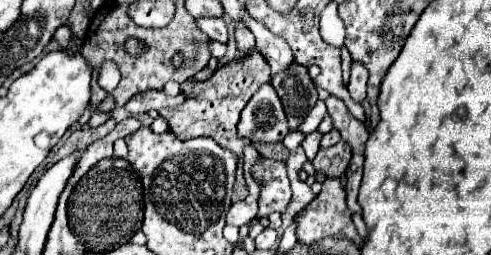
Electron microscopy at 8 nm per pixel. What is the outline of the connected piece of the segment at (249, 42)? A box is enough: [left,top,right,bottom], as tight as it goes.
[234,21,254,55]

